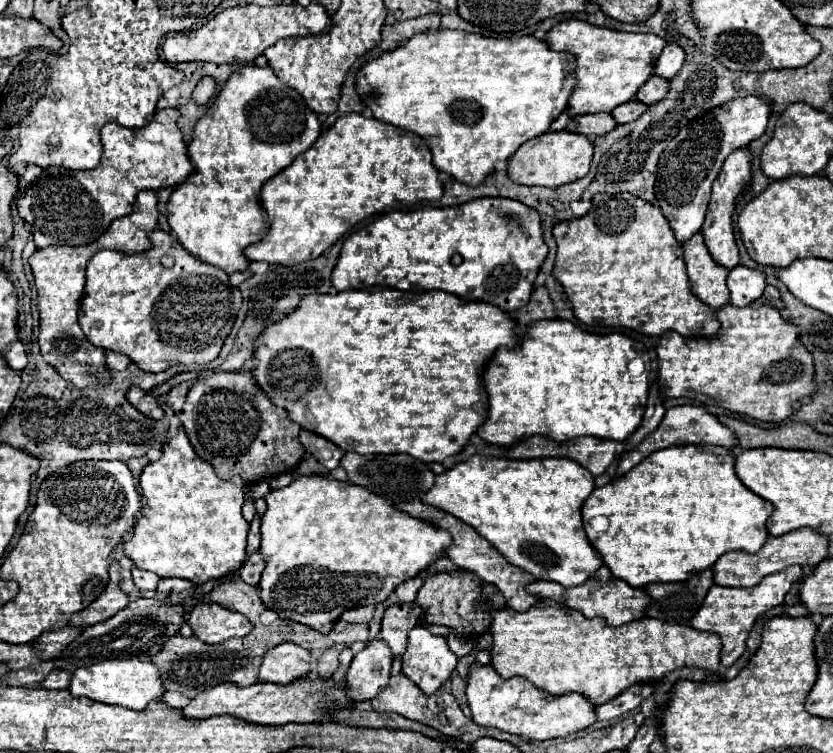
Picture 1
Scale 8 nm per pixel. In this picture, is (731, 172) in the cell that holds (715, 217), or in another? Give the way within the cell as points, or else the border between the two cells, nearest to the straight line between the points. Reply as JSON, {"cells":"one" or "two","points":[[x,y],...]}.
{"cells":"one","points":[[728,195]]}

